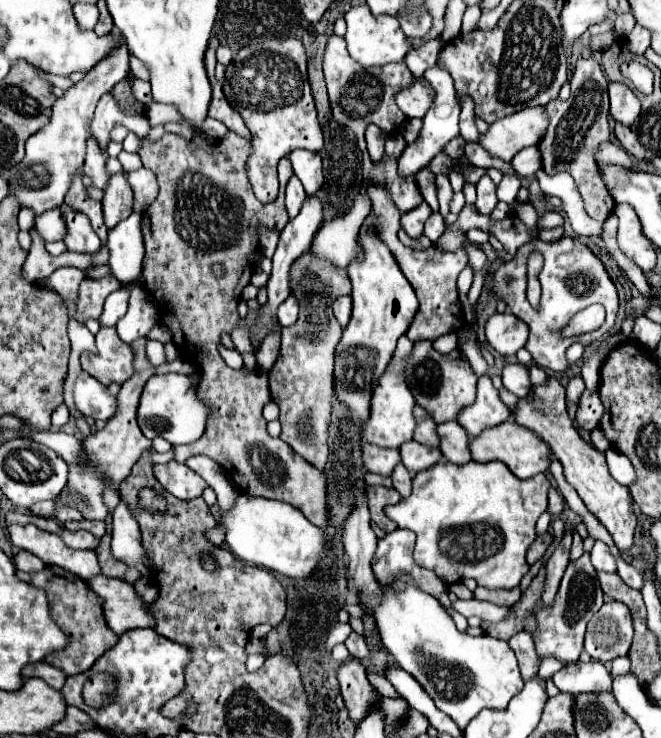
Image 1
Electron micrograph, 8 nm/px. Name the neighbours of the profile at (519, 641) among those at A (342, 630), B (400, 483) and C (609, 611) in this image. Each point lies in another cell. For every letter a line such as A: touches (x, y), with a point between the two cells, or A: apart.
A: apart
B: apart
C: apart

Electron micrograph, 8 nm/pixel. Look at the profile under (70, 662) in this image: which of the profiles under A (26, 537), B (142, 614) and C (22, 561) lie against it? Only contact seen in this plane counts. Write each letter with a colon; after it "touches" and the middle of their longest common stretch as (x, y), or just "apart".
A: touches (66, 570)
B: touches (102, 608)
C: touches (31, 572)

